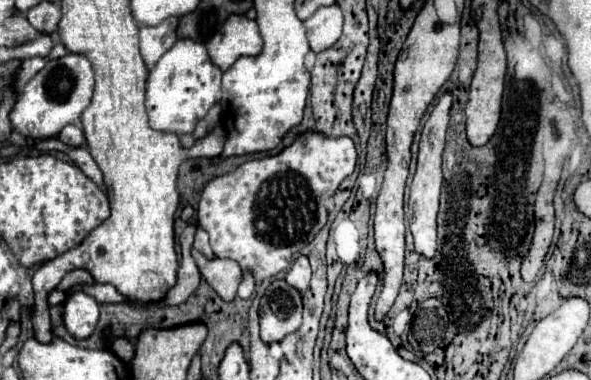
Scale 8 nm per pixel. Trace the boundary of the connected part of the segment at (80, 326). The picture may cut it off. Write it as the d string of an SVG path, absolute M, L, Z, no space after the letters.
M77 291L67 297L63 307L65 307L63 321L65 321L67 331L75 339L87 339L97 327L99 303L91 295Z

